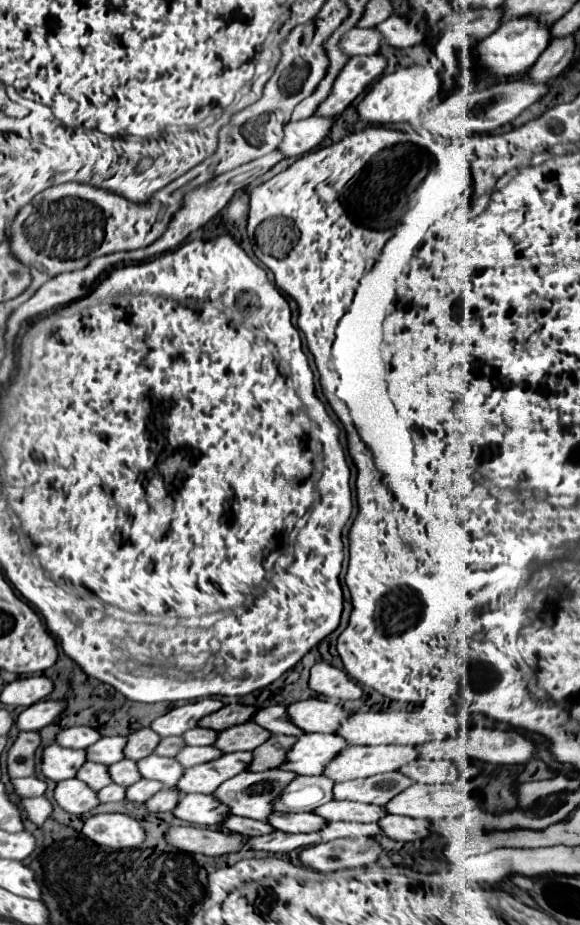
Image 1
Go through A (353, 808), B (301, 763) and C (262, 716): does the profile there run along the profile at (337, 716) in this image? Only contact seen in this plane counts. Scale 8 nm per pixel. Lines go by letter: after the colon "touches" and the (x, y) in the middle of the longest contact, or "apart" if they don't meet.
A: apart
B: touches (326, 732)
C: touches (291, 720)

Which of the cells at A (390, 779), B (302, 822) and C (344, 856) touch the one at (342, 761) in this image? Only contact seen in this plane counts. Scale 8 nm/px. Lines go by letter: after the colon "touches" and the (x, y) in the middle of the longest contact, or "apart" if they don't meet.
A: touches (368, 776)
B: apart
C: apart

